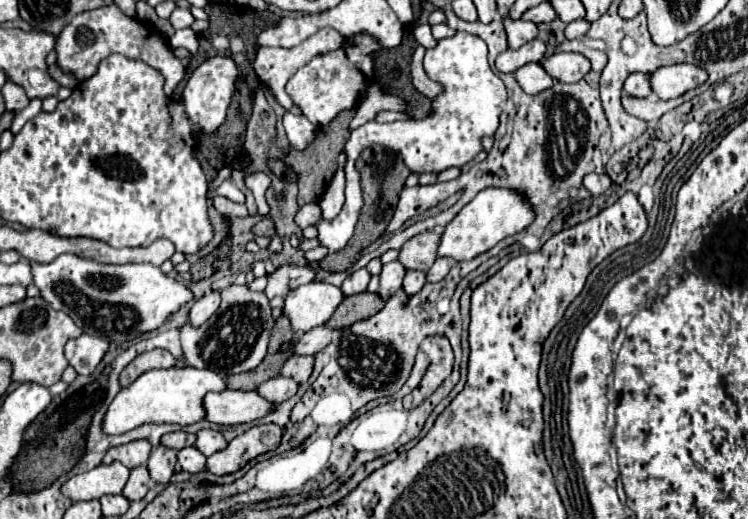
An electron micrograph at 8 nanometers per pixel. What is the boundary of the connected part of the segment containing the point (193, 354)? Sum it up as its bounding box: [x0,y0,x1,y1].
[181,284,275,376]

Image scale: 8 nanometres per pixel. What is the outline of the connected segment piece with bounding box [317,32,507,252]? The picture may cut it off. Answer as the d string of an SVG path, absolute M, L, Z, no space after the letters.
M457 32L453 38L439 40L435 48L425 54L425 72L431 80L437 80L445 92L433 100L435 116L423 120L407 120L407 122L367 122L361 128L351 132L351 138L345 144L345 204L339 216L331 222L319 224L319 240L329 252L341 250L349 238L353 236L353 228L357 224L359 212L363 208L363 194L359 186L359 176L355 170L355 162L361 152L371 144L381 144L385 148L397 150L403 154L405 164L411 172L443 172L447 168L461 168L471 162L481 150L481 138L493 136L499 126L499 114L503 112L503 104L507 98L505 84L497 74L491 72L487 64L487 44L473 34Z

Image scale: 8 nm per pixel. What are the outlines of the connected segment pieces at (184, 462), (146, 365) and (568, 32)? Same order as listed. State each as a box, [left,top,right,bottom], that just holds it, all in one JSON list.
[[177,446,207,474],[121,350,175,388],[565,20,589,38]]

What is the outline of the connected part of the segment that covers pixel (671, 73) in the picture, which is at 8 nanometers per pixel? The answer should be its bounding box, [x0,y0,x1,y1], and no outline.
[651,64,709,100]

